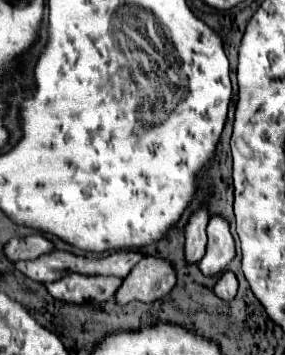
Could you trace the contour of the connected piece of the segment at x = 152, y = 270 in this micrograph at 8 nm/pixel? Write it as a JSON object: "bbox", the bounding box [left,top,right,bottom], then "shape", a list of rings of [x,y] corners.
{"bbox":[115,257,175,305],"shape":[[[143,257],[133,271],[123,279],[115,293],[117,305],[127,305],[131,301],[153,303],[165,297],[175,287],[175,271],[169,261],[159,257]]]}

